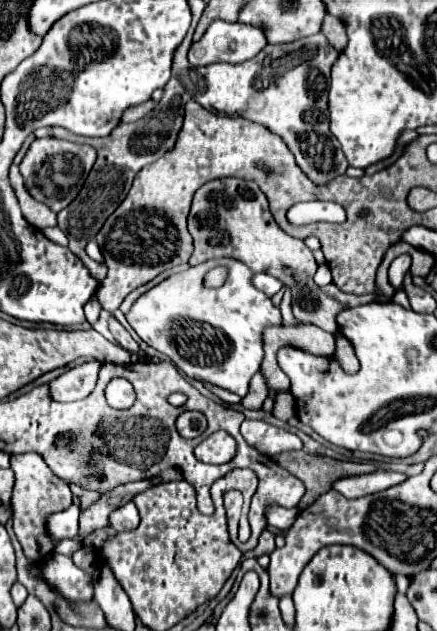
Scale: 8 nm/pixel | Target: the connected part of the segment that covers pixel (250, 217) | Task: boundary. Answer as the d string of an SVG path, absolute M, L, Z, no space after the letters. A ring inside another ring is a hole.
M226 178L200 186L188 214L188 230L194 238L194 252L188 260L190 266L210 258L228 256L244 262L252 272L264 272L280 278L288 288L304 286L318 268L306 244L278 228L268 210L266 196L260 192L258 184L250 180ZM240 202L248 202L248 206L240 206Z

